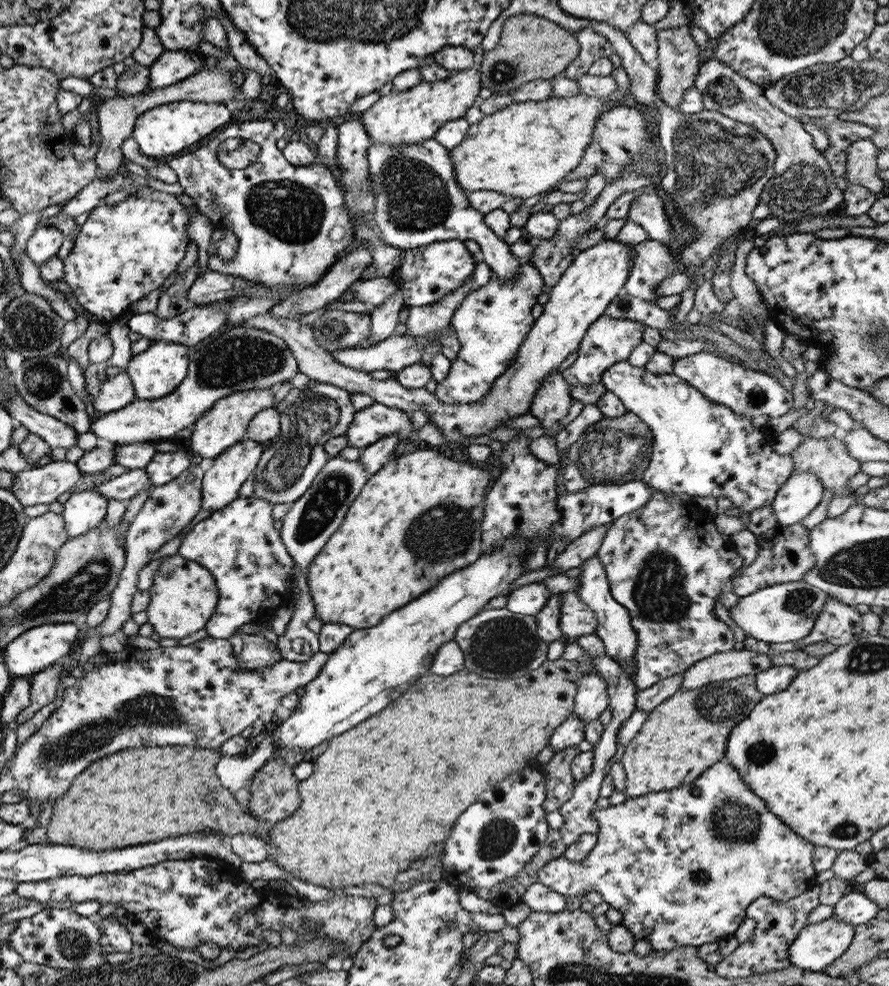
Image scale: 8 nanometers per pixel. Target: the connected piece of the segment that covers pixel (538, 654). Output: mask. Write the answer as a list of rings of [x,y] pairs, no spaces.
[[[494,608],[479,612],[474,618],[470,618],[461,626],[458,626],[455,632],[454,641],[464,654],[465,669],[470,670],[484,678],[494,678],[495,680],[507,680],[520,678],[539,668],[546,661],[546,654],[549,646],[538,636],[538,626],[535,616],[526,616],[526,614],[514,614],[506,608]]]

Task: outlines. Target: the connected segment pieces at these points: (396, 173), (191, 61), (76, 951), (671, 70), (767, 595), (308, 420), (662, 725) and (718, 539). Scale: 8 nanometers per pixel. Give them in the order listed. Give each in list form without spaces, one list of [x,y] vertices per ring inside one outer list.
[[[433,139],[398,148],[378,143],[370,145],[366,158],[370,192],[374,194],[372,226],[385,244],[405,251],[438,241],[474,240],[480,246],[480,260],[500,281],[518,279],[520,261],[511,253],[508,243],[484,224],[484,215],[470,205],[469,194],[456,181],[450,149]]]
[[[164,50],[149,67],[149,85],[143,90],[152,92],[176,84],[205,68],[202,52],[189,50]]]
[[[47,907],[28,918],[17,920],[16,929],[7,938],[7,944],[10,948],[14,948],[25,961],[51,966],[52,968],[66,970],[101,968],[105,963],[106,954],[102,949],[102,935],[95,920],[81,916],[69,909]]]
[[[690,24],[679,26],[671,29],[662,29],[656,31],[658,50],[658,76],[657,87],[658,96],[679,112],[679,102],[684,96],[684,91],[693,85],[698,69],[702,64],[699,64],[697,57],[699,47],[690,35]]]
[[[804,581],[783,582],[767,586],[754,591],[745,597],[740,597],[734,609],[730,611],[730,618],[736,623],[744,635],[768,645],[800,641],[814,628],[828,593]]]
[[[316,381],[316,384],[301,390],[300,396],[298,396],[294,401],[294,405],[291,405],[289,409],[291,425],[286,439],[282,441],[278,437],[274,441],[267,441],[264,444],[265,448],[260,462],[249,478],[250,481],[254,481],[253,494],[255,497],[263,498],[273,505],[284,503],[290,503],[292,505],[298,497],[301,497],[310,488],[317,472],[330,459],[330,456],[323,449],[323,444],[327,440],[330,440],[330,438],[344,435],[356,415],[357,411],[350,401],[350,395],[351,393],[347,390],[335,384],[318,381]]]
[[[754,675],[712,682],[694,690],[680,688],[672,697],[654,707],[638,734],[626,746],[621,759],[626,773],[625,794],[629,797],[639,797],[694,782],[704,770],[708,770],[708,766],[717,764],[725,758],[730,731],[750,714],[762,697],[756,688]]]
[[[658,492],[640,509],[623,514],[620,518],[617,518],[609,526],[609,529],[604,535],[602,544],[597,550],[598,560],[604,567],[611,595],[616,602],[619,602],[624,606],[631,619],[631,626],[636,631],[638,638],[638,645],[636,648],[636,655],[634,658],[637,663],[636,675],[634,678],[635,686],[638,691],[646,690],[650,686],[654,686],[656,682],[668,678],[668,676],[674,676],[674,674],[684,674],[694,663],[700,660],[709,658],[714,654],[728,652],[734,649],[734,645],[737,643],[735,640],[734,632],[716,616],[715,602],[718,594],[722,590],[726,590],[726,584],[730,580],[730,577],[736,576],[735,572],[743,565],[742,557],[735,551],[733,544],[730,542],[727,536],[722,534],[718,527],[715,525],[715,520],[709,516],[708,513],[700,514],[696,510],[692,510],[691,507],[686,506],[685,502],[678,499],[668,499],[667,493]]]

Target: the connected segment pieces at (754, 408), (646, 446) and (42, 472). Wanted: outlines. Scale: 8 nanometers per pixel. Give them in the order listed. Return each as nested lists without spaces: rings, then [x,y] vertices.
[[[706,351],[676,359],[672,372],[704,394],[708,400],[731,408],[734,415],[750,419],[764,415],[775,418],[786,415],[794,404],[792,394],[774,376],[747,369]]]
[[[629,411],[620,418],[602,417],[576,441],[567,458],[580,469],[582,476],[592,484],[609,485],[614,482],[640,480],[647,469],[653,445],[650,427]]]
[[[51,461],[43,466],[18,470],[12,486],[8,490],[22,506],[52,504],[57,498],[81,480],[81,472],[76,463]]]

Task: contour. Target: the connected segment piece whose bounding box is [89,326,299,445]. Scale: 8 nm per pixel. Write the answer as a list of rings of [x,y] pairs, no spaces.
[[[244,326],[220,330],[211,338],[210,344],[200,347],[189,357],[188,374],[170,394],[157,399],[136,398],[121,410],[93,417],[89,432],[115,445],[169,440],[206,414],[218,399],[233,392],[280,386],[298,372],[296,359],[283,338],[264,329]]]

